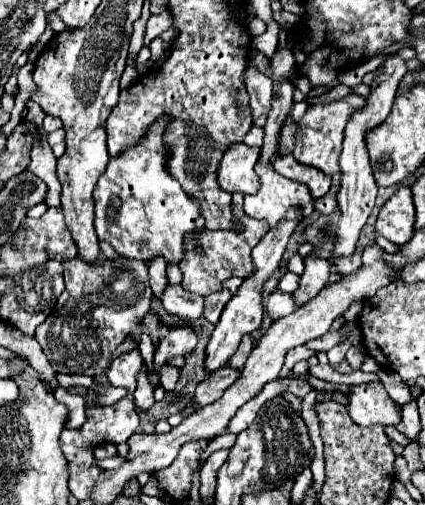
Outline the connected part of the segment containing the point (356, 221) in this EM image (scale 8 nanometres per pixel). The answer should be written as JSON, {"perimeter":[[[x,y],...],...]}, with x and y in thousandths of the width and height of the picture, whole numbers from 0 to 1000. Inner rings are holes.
{"perimeter":[[[918,109],[904,129],[899,129],[899,145],[889,149],[889,156],[875,164],[875,184],[861,200],[856,220],[842,220],[838,228],[828,228],[828,236],[814,248],[814,271],[809,271],[809,299],[800,307],[800,335],[805,335],[805,366],[795,378],[795,410],[800,410],[800,438],[795,438],[795,453],[791,453],[791,493],[786,505],[776,509],[776,517],[786,517],[786,509],[819,509],[833,501],[847,453],[856,450],[866,426],[880,414],[880,394],[885,394],[885,358],[875,347],[875,331],[871,331],[871,315],[866,315],[866,295],[861,295],[861,263],[875,259],[880,251],[889,251],[918,224],[927,192],[932,192],[932,176],[941,156],[955,145],[955,121]]]}

